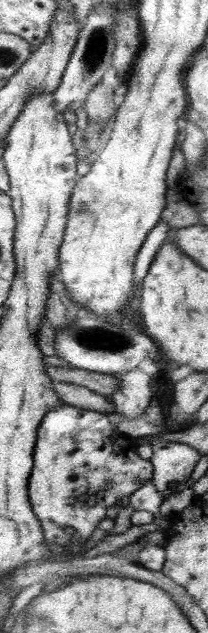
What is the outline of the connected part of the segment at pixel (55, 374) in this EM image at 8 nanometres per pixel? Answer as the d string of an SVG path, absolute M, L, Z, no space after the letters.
M47 365L46 372L54 382L70 382L78 384L92 390L96 394L101 394L105 398L112 397L119 380L109 374L101 372L90 372L79 368L68 368Z

